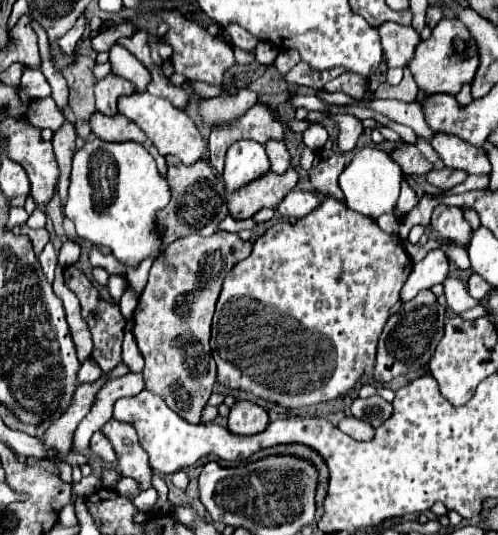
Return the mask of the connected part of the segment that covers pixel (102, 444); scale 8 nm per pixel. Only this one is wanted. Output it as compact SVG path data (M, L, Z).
M103 432L93 434L89 448L91 448L91 450L99 456L99 458L103 458L105 462L115 462L115 452L113 452L113 446L111 446L111 442L105 438L105 434L103 434Z

